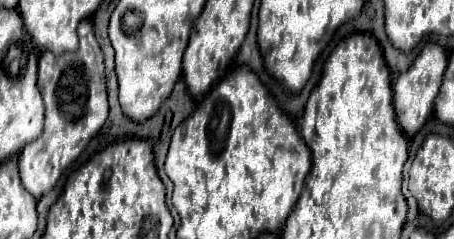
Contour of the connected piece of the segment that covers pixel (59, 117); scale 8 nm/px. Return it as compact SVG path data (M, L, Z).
M90 20L80 22L78 36L78 52L44 52L38 60L38 88L46 104L46 122L42 136L24 146L18 162L20 180L34 198L44 196L56 186L68 164L82 154L82 150L98 134L108 118L104 60Z

